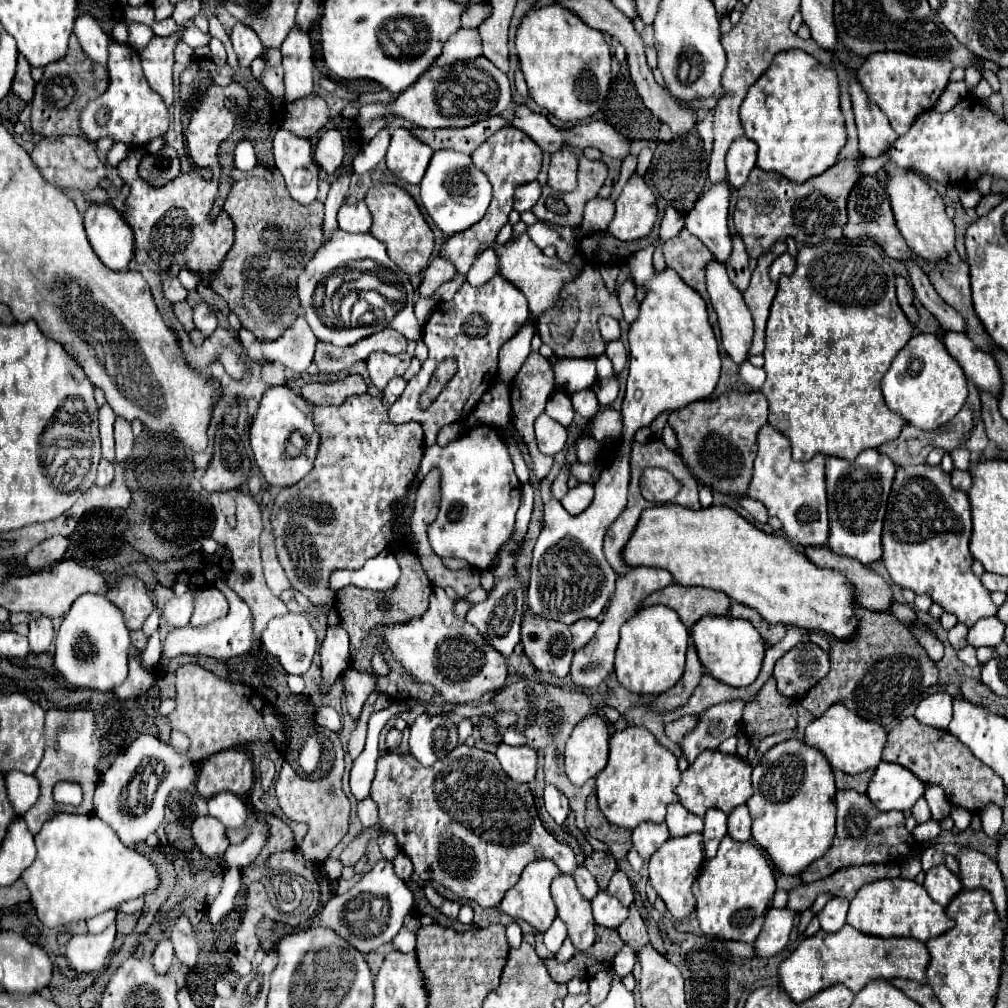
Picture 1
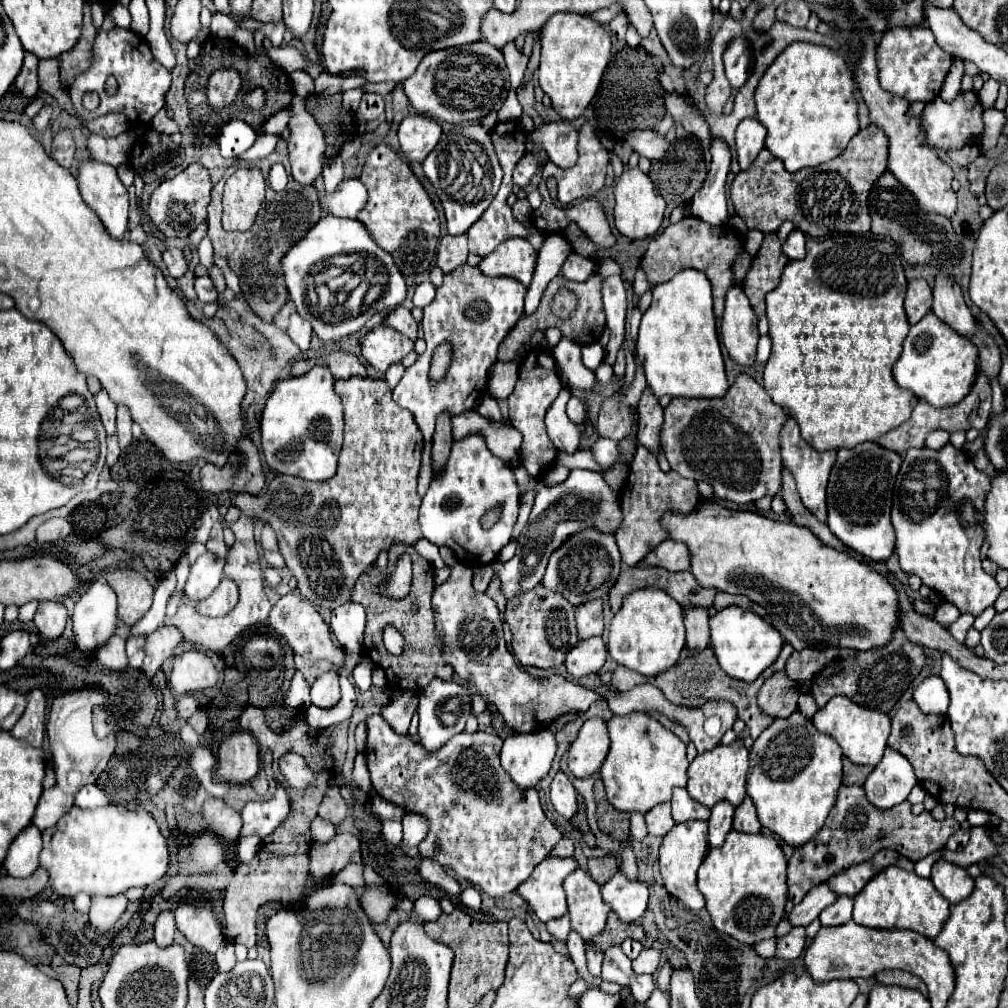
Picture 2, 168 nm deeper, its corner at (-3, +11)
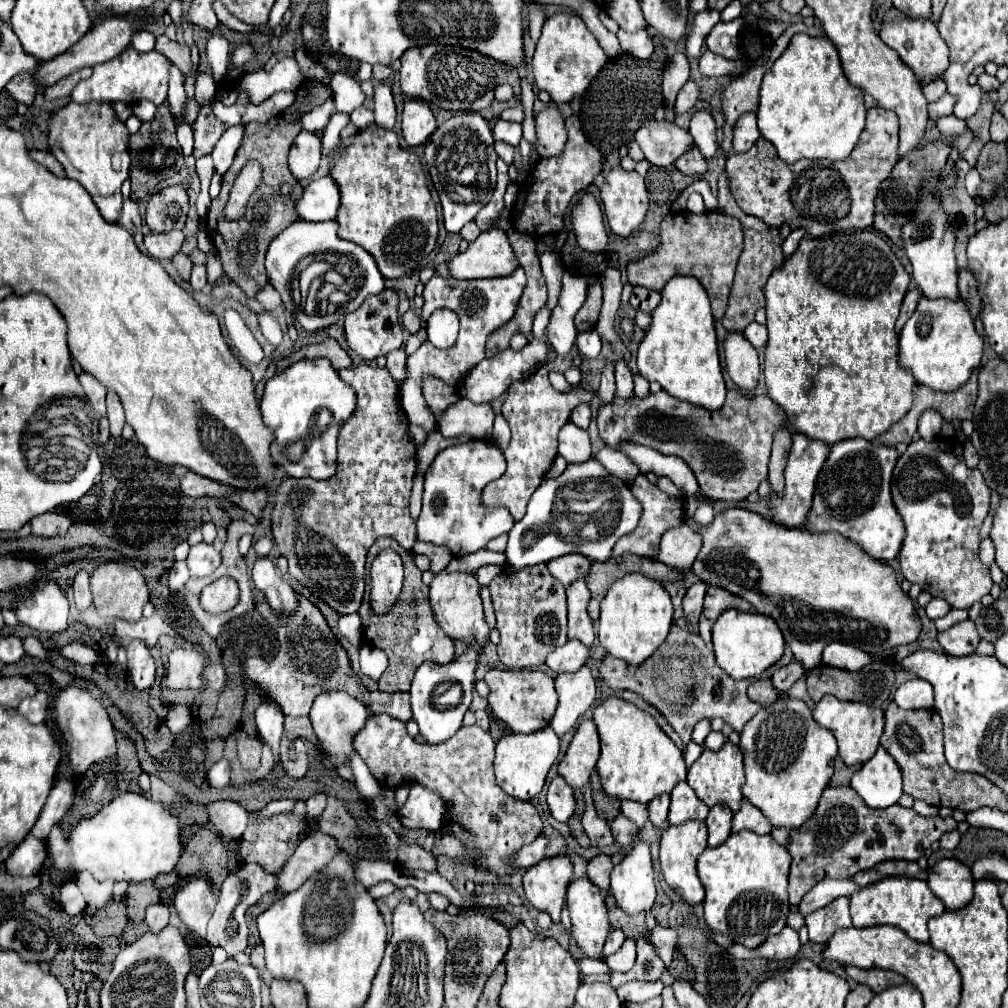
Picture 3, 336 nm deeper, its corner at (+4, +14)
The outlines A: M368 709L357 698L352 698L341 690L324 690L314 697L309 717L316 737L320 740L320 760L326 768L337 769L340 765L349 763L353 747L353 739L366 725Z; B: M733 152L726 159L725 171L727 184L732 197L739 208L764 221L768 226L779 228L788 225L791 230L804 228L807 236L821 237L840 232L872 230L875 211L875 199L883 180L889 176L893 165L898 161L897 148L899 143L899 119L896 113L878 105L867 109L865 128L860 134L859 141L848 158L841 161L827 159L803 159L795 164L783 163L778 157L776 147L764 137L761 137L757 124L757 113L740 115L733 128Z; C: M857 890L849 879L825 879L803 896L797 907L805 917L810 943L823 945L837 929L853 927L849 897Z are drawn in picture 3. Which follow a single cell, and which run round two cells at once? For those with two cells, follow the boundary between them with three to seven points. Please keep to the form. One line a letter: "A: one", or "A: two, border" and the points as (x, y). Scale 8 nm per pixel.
A: one
B: two, border (761, 137), (746, 151), (734, 153)
C: two, border (848, 897), (836, 897), (822, 907), (811, 911), (805, 917)

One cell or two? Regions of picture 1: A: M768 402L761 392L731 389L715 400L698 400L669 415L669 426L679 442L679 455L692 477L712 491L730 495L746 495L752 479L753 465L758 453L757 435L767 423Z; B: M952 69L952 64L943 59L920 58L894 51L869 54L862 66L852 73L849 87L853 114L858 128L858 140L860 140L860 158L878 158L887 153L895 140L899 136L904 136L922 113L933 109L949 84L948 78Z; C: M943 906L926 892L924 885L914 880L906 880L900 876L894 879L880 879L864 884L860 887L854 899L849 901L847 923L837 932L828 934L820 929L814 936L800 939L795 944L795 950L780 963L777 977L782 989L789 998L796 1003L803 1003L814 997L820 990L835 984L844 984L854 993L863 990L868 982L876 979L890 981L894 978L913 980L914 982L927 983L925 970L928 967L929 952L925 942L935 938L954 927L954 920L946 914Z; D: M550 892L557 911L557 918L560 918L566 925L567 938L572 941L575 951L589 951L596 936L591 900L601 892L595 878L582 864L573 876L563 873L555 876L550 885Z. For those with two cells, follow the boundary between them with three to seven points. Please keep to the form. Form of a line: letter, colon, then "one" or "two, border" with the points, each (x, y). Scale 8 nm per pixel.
A: one
B: two, border (853, 72), (867, 99), (879, 107), (887, 118), (891, 129), (898, 136)
C: two, border (847, 923), (859, 931), (879, 937), (915, 937), (924, 943)
D: two, border (573, 876), (579, 893), (590, 901)

